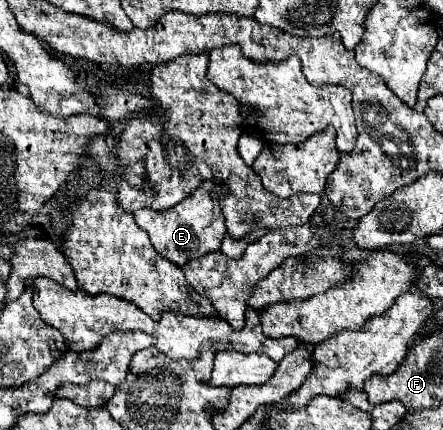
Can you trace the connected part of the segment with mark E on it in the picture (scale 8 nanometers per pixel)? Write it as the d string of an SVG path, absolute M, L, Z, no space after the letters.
M202 185L192 197L184 199L180 205L176 205L176 209L170 209L168 213L158 213L152 209L138 209L134 213L136 223L150 233L150 241L156 253L172 261L176 267L184 267L188 259L198 259L220 249L220 243L226 235L226 225L220 205L216 205L216 201L208 197L210 191L214 191L214 185Z

